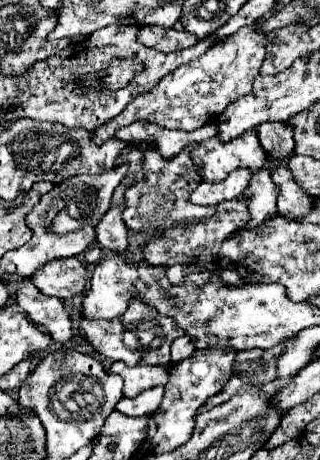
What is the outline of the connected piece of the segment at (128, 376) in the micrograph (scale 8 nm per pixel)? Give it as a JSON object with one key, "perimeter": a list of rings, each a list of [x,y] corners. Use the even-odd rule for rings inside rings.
{"perimeter":[[[112,362],[108,372],[122,376],[122,394],[126,398],[134,398],[152,386],[164,386],[168,382],[168,370],[162,366],[126,366],[124,362]]]}

